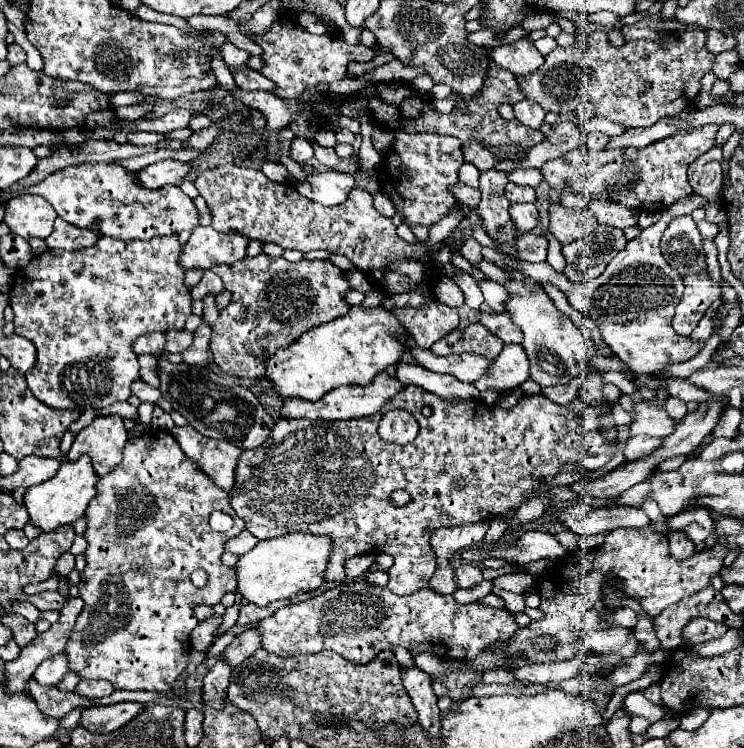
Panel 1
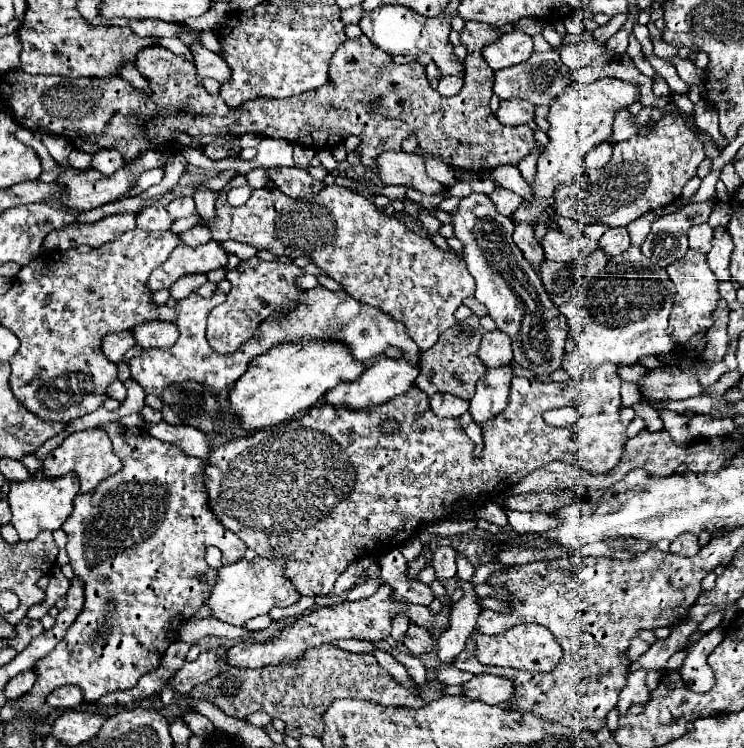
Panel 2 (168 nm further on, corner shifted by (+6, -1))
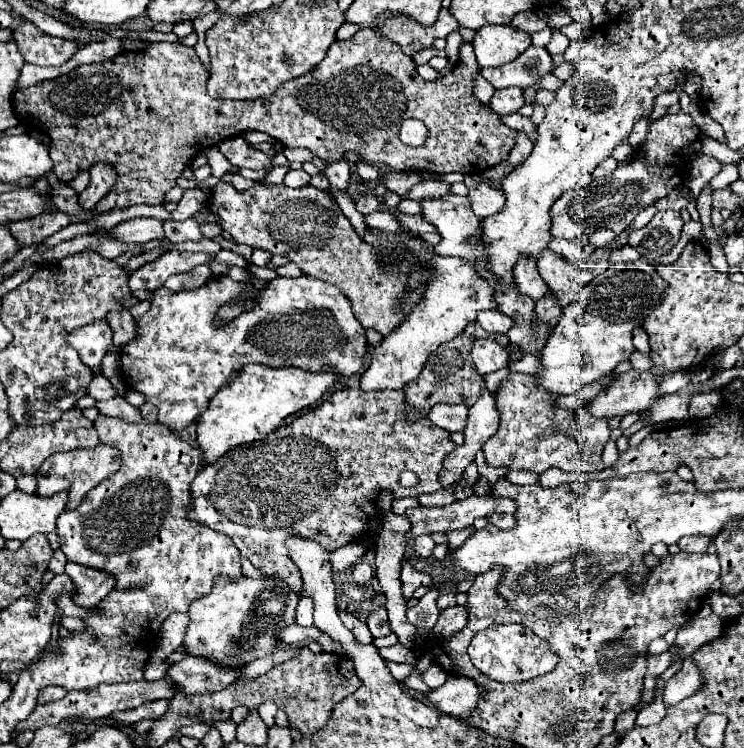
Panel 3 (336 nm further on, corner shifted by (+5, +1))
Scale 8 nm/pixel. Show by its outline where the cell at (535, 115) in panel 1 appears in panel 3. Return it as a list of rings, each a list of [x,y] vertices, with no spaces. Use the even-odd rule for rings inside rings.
[[[507,87],[507,89],[495,89],[491,97],[491,109],[499,115],[517,113],[525,105],[523,91],[519,87]]]

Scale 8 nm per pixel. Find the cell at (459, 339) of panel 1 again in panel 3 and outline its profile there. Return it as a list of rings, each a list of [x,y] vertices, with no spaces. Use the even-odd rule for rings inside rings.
[[[461,333],[459,337],[443,343],[437,351],[433,351],[427,357],[427,363],[421,371],[421,375],[413,381],[407,383],[403,387],[405,393],[405,407],[407,407],[407,415],[411,421],[419,421],[423,417],[429,415],[431,407],[437,403],[449,403],[449,405],[475,405],[475,401],[479,399],[479,395],[485,389],[485,381],[483,377],[479,377],[479,373],[475,373],[475,365],[471,359],[471,337],[467,333]]]

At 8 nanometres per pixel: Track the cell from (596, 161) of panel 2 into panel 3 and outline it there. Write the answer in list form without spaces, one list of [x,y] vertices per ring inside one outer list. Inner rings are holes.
[[[609,157],[607,161],[603,161],[603,165],[599,165],[599,169],[595,169],[593,177],[595,177],[595,179],[599,179],[599,177],[609,177],[609,175],[615,171],[615,167],[617,167],[617,161],[615,161],[613,157]]]

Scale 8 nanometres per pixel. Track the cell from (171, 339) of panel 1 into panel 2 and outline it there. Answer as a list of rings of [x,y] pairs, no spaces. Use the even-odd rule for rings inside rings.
[[[166,321],[144,323],[134,327],[132,331],[134,331],[134,337],[138,339],[138,345],[144,349],[166,349],[166,347],[172,347],[178,339],[178,327]]]

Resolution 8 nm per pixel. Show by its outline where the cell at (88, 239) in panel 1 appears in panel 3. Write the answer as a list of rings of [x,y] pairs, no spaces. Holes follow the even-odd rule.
[[[139,217],[127,223],[121,223],[113,229],[115,239],[125,243],[149,243],[153,239],[165,239],[163,221],[153,217]]]

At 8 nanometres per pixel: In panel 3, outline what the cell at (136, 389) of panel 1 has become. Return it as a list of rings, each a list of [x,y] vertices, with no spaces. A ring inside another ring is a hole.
[[[101,375],[91,381],[91,387],[87,387],[87,391],[89,391],[87,395],[93,397],[93,399],[107,399],[107,397],[113,397],[115,395],[115,389],[111,387],[109,379],[105,379]]]

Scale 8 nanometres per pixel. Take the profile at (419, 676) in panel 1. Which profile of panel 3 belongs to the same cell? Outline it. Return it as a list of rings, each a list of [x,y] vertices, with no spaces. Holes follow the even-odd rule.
[[[339,609],[339,617],[341,617],[343,625],[345,625],[351,633],[355,633],[355,639],[357,639],[357,641],[363,641],[365,645],[371,643],[373,635],[371,635],[371,631],[367,629],[367,625],[365,625],[363,621],[359,621],[357,617],[353,617],[351,613],[347,613],[347,611],[343,611],[343,609]]]

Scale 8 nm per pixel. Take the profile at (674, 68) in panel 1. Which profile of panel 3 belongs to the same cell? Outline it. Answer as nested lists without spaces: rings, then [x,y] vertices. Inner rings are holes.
[[[529,47],[525,53],[521,53],[521,57],[503,67],[481,69],[481,75],[495,89],[511,85],[525,89],[535,85],[547,73],[551,73],[551,55],[547,53],[545,47]]]

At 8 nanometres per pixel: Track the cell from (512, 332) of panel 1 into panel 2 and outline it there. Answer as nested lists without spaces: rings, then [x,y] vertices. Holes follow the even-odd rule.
[[[500,329],[484,331],[478,357],[484,361],[486,367],[498,367],[498,365],[512,363],[512,339]]]

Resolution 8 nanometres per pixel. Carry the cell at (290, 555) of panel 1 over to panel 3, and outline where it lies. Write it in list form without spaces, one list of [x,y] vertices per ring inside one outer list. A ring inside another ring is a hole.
[[[249,577],[237,583],[219,581],[207,597],[199,597],[191,603],[187,611],[189,625],[181,647],[189,655],[205,657],[215,665],[241,669],[283,645],[283,641],[279,641],[279,631],[295,623],[297,601],[299,595],[291,593],[283,581],[255,581]]]

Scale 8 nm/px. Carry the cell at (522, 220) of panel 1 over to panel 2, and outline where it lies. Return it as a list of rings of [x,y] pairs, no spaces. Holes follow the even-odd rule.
[[[516,223],[514,229],[514,243],[520,247],[520,251],[526,255],[526,259],[530,259],[532,265],[540,265],[542,263],[542,247],[536,243],[534,239],[534,229],[528,223]]]

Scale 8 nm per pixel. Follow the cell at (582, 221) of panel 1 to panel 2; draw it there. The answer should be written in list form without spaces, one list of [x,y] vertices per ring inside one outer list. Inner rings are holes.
[[[554,229],[544,235],[542,249],[546,259],[570,263],[570,261],[580,261],[582,257],[588,255],[590,249],[596,249],[596,241],[590,241],[588,237],[576,239],[576,237],[564,235],[560,229]]]

